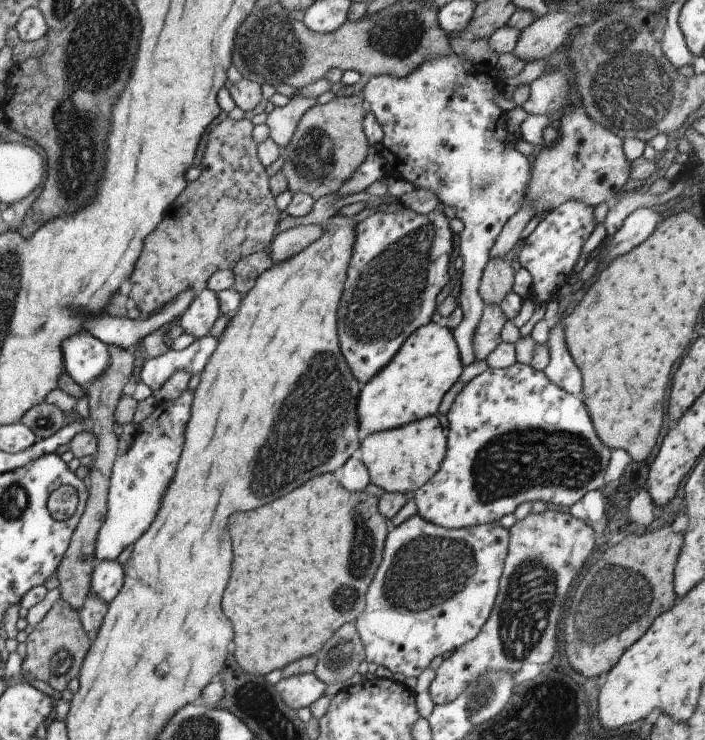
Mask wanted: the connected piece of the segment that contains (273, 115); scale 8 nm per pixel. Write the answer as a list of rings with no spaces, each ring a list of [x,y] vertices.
[[[292,95],[285,106],[275,107],[267,114],[265,125],[269,130],[269,138],[277,147],[283,149],[289,144],[301,116],[314,105],[316,100],[313,98]]]

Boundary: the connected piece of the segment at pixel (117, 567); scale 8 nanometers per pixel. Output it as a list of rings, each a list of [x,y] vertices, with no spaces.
[[[116,560],[100,561],[92,571],[90,579],[90,591],[99,596],[105,604],[118,594],[123,581],[123,568]]]

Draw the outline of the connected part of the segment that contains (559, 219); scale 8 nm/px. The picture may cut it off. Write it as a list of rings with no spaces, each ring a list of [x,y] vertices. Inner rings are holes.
[[[567,200],[543,216],[537,227],[523,240],[517,262],[531,276],[531,301],[534,304],[549,302],[551,296],[566,284],[580,258],[580,250],[594,229],[591,206],[581,200]]]

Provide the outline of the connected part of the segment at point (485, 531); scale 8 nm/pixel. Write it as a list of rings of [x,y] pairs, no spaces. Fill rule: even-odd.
[[[413,514],[387,532],[381,562],[367,586],[363,610],[354,621],[359,642],[363,644],[364,660],[383,666],[390,673],[417,678],[433,658],[445,652],[453,653],[455,648],[473,640],[494,606],[507,538],[508,530],[497,521],[454,530],[435,526],[419,518],[419,514]]]

